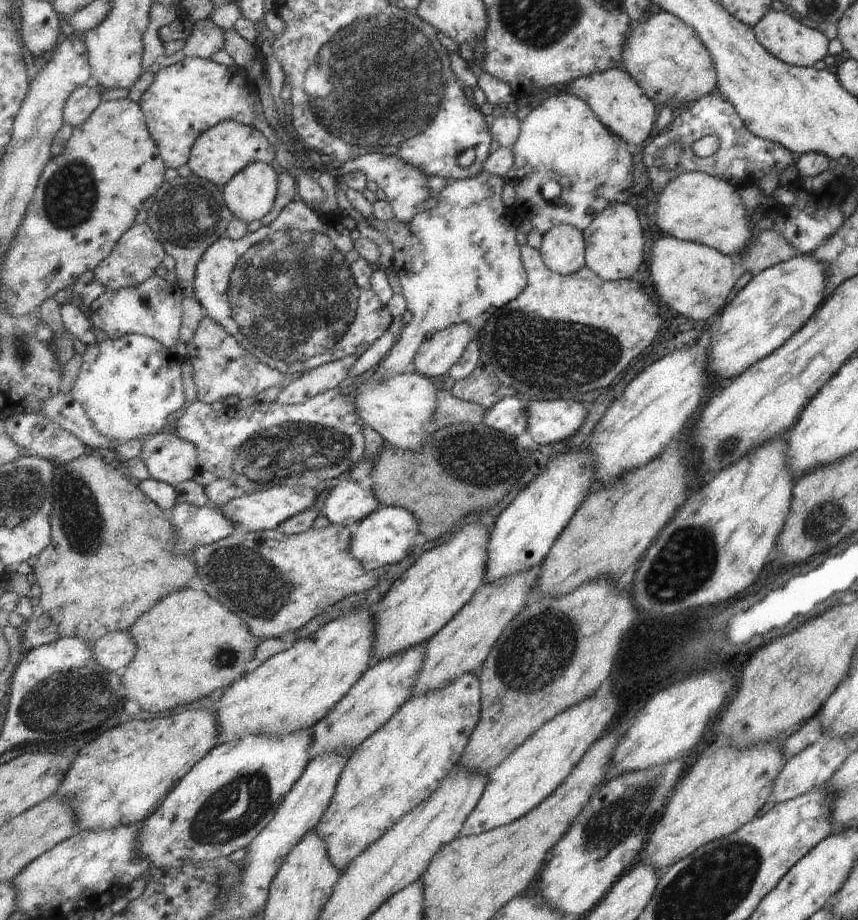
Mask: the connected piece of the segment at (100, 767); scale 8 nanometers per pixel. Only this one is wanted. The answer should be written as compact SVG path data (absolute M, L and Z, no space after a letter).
M216 706L189 708L162 718L130 720L79 749L63 778L63 786L55 794L67 798L80 832L142 824L159 810L175 785L218 745L218 740Z

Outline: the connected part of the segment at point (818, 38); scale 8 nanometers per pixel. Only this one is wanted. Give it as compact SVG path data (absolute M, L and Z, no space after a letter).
M767 10L766 16L753 27L753 31L755 38L771 56L789 66L811 68L828 55L827 38L786 11Z

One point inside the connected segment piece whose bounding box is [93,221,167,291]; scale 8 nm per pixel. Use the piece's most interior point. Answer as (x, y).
(133, 261)

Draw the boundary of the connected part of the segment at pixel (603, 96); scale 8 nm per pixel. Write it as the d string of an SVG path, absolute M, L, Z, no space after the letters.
M607 70L598 72L585 78L579 78L577 82L571 82L566 91L572 95L578 95L598 115L599 120L610 127L629 145L641 146L645 140L653 137L653 128L657 122L657 110L651 102L650 96L639 86L639 82L626 70Z

